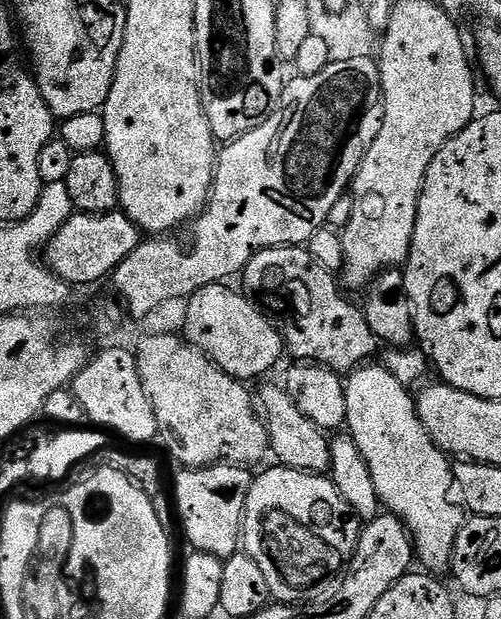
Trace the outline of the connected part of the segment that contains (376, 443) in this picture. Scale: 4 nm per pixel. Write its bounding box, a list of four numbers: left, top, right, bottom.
[345,365,465,572]

